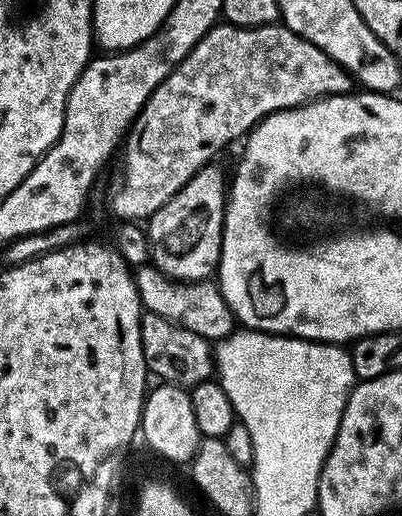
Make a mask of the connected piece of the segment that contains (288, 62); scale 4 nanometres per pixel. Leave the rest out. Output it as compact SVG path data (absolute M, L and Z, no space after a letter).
M218 24L207 32L207 36L203 36L203 40L199 40L199 44L195 44L195 48L188 54L177 67L168 74L164 80L155 88L155 92L151 92L151 96L145 102L145 106L141 109L140 115L133 120L127 137L123 142L123 151L125 150L125 167L121 170L121 179L117 182L117 187L113 190L113 195L109 198L109 206L113 209L113 214L117 220L124 220L126 223L136 223L138 220L148 220L155 211L163 208L163 204L167 204L167 200L171 200L171 196L175 196L175 192L179 192L187 184L187 180L191 180L195 175L207 165L214 161L213 158L220 152L224 146L229 146L233 141L244 139L249 131L262 122L269 114L274 114L280 110L290 110L296 106L306 106L309 102L317 102L320 98L330 98L331 96L339 96L340 94L352 94L355 90L353 75L344 70L338 62L331 60L331 56L327 56L327 52L323 52L323 48L319 48L315 44L311 44L307 40L303 40L295 32L288 30L283 24L274 24L272 26L234 26L232 24Z

